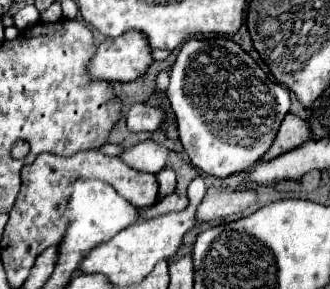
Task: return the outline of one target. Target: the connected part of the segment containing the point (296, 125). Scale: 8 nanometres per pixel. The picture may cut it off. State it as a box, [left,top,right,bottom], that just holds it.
[261,114,309,160]

